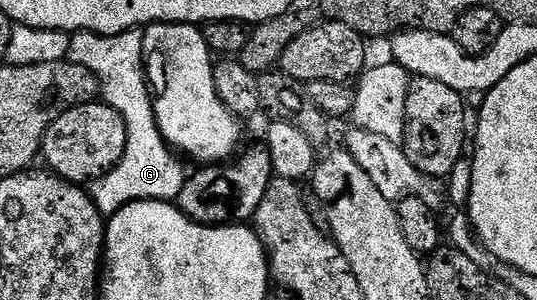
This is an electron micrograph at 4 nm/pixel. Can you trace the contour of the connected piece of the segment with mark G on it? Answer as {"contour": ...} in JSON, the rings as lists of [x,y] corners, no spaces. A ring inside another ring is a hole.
{"contour":[[[143,30],[123,31],[117,35],[96,35],[93,31],[81,31],[73,34],[69,41],[66,59],[67,62],[82,65],[96,74],[96,79],[100,82],[103,102],[109,103],[114,110],[122,113],[126,121],[126,153],[122,157],[122,161],[118,161],[118,165],[109,175],[104,175],[101,179],[95,180],[90,187],[92,200],[96,203],[101,215],[110,217],[118,209],[122,209],[139,199],[179,200],[184,188],[186,170],[184,171],[183,165],[179,163],[181,160],[178,158],[177,152],[165,143],[156,124],[148,76],[144,74]]]}

